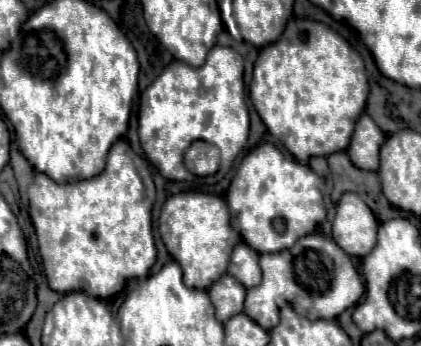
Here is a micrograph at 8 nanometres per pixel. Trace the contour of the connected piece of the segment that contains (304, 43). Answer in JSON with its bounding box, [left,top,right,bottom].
[250,18,368,164]

